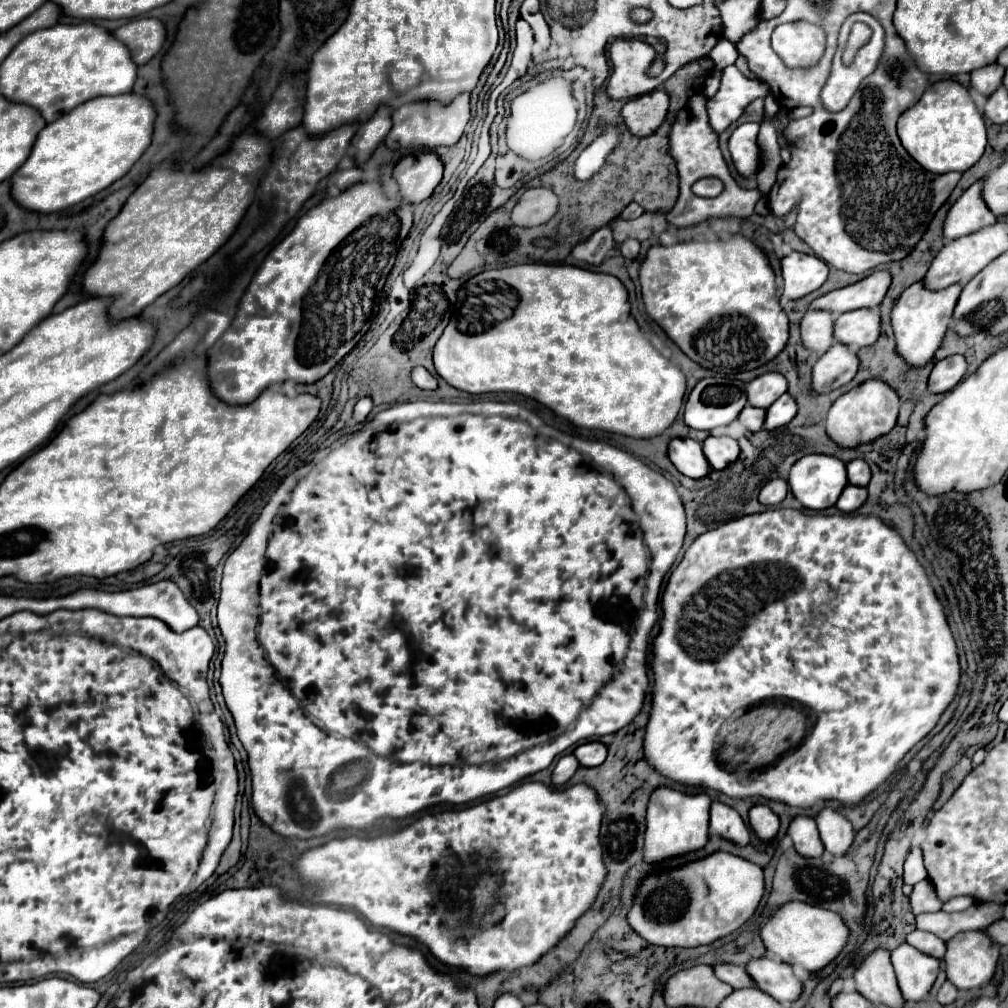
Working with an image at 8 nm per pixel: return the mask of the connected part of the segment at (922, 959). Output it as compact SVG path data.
M903 943L891 953L891 963L905 1001L923 1001L937 979L939 961Z

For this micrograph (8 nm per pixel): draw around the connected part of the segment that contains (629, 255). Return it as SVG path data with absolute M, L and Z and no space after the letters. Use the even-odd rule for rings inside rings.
M629 238L621 243L621 255L629 260L634 260L639 256L640 242L636 239Z

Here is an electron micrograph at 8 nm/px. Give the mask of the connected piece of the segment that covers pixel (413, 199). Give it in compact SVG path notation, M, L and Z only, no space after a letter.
M425 153L425 155L409 155L403 157L395 169L393 175L399 185L401 199L405 203L417 205L425 199L429 199L435 191L435 187L441 183L443 177L443 163L437 155Z

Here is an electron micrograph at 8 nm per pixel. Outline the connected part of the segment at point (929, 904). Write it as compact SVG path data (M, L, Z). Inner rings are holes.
M929 879L917 883L913 887L913 893L911 893L911 909L915 915L919 913L925 913L925 911L939 911L941 909L941 903L937 899L937 893L933 891L933 885L929 883Z

